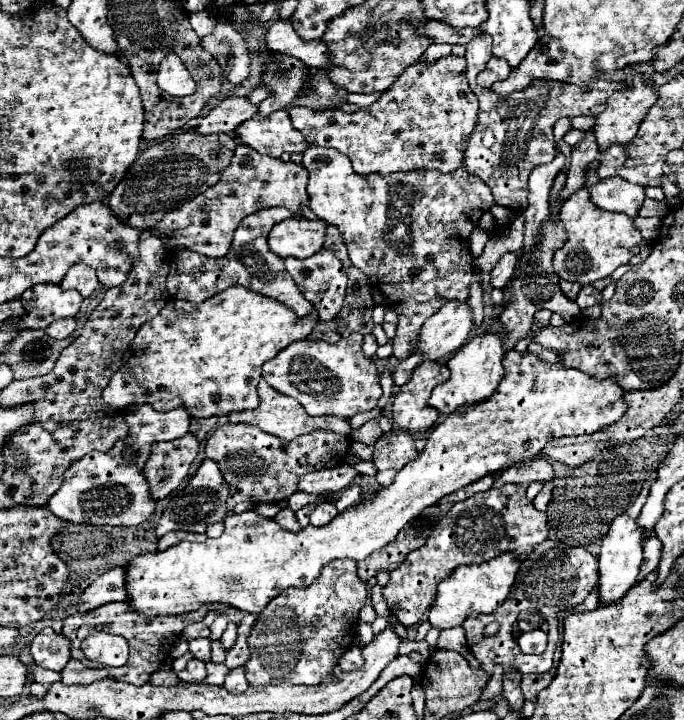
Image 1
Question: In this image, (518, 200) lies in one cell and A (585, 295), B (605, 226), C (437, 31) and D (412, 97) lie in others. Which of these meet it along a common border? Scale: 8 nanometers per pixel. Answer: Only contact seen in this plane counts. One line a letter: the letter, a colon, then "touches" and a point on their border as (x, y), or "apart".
A: apart
B: apart
C: touches (473, 38)
D: touches (477, 105)

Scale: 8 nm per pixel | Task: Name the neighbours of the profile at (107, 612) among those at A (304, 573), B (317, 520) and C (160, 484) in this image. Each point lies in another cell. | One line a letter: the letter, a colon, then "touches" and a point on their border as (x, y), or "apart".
A: touches (137, 612)
B: apart
C: apart

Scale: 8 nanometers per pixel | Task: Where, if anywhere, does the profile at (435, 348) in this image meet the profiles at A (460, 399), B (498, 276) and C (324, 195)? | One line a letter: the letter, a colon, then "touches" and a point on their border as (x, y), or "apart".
A: touches (457, 350)
B: apart
C: touches (424, 323)

